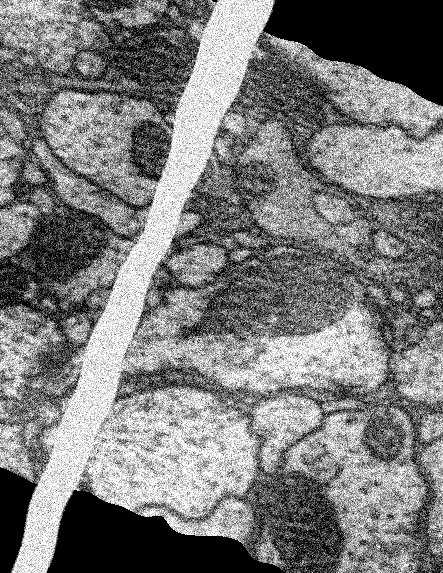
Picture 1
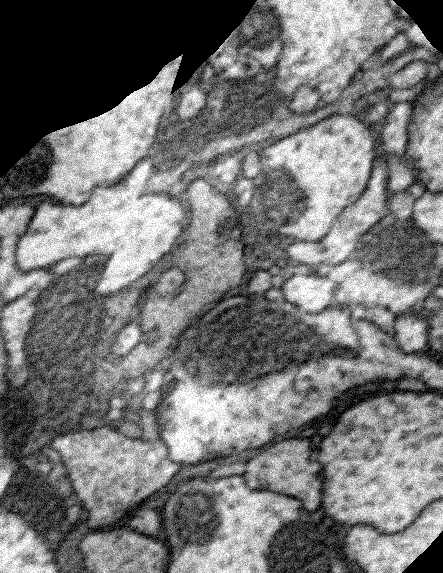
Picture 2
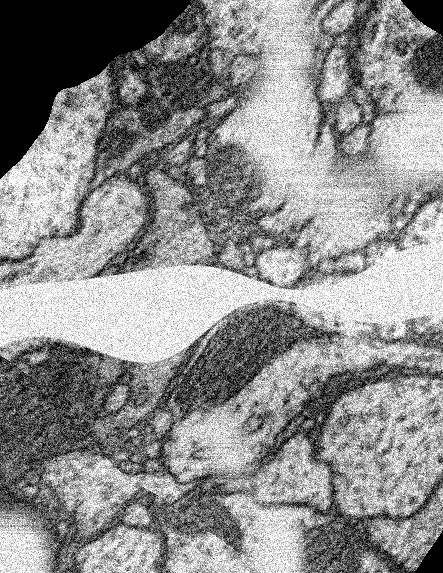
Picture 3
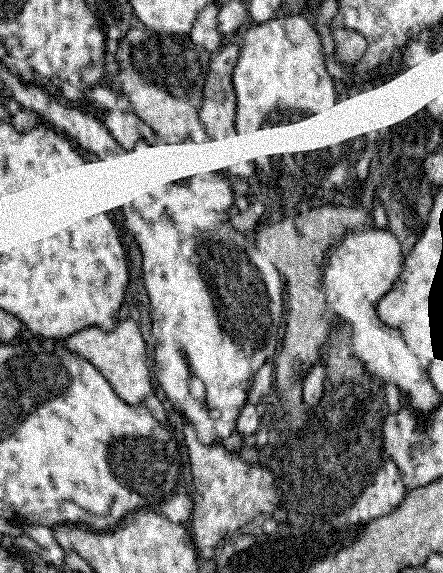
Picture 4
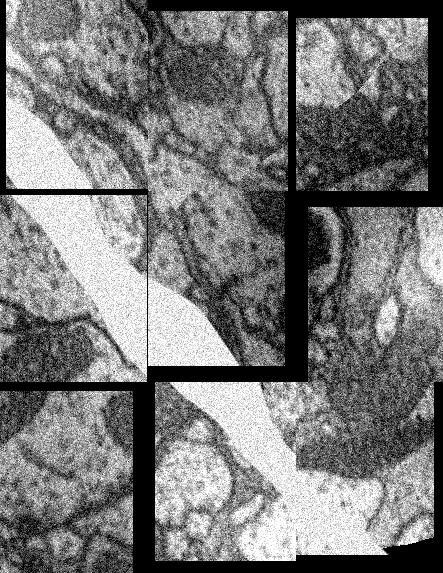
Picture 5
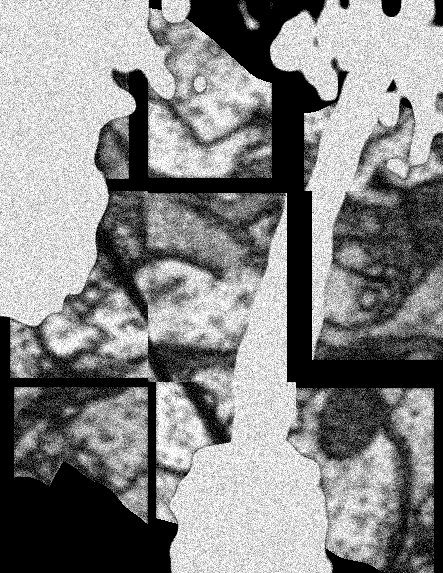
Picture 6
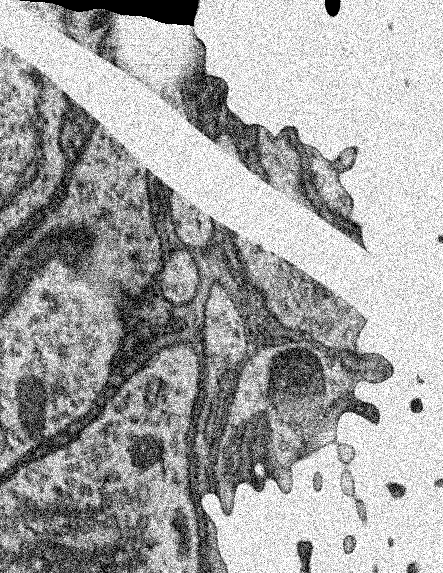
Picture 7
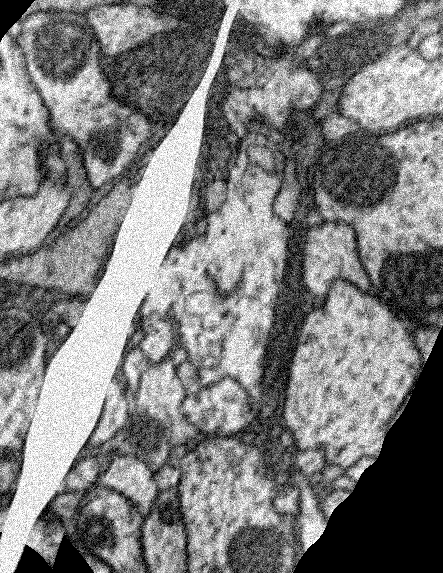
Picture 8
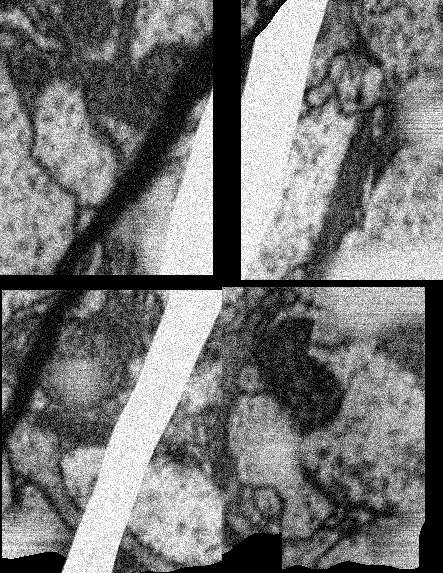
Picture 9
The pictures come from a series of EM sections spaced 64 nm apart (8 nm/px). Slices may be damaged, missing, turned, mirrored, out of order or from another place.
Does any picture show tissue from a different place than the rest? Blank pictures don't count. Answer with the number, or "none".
7

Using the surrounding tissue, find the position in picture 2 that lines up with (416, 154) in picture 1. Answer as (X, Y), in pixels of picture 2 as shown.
(87, 217)

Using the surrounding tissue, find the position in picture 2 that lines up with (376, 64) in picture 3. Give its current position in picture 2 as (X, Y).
(439, 131)

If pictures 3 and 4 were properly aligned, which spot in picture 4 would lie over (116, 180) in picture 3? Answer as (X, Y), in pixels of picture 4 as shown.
(389, 249)

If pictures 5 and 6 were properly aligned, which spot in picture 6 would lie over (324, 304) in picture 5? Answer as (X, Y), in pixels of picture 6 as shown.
(262, 261)

